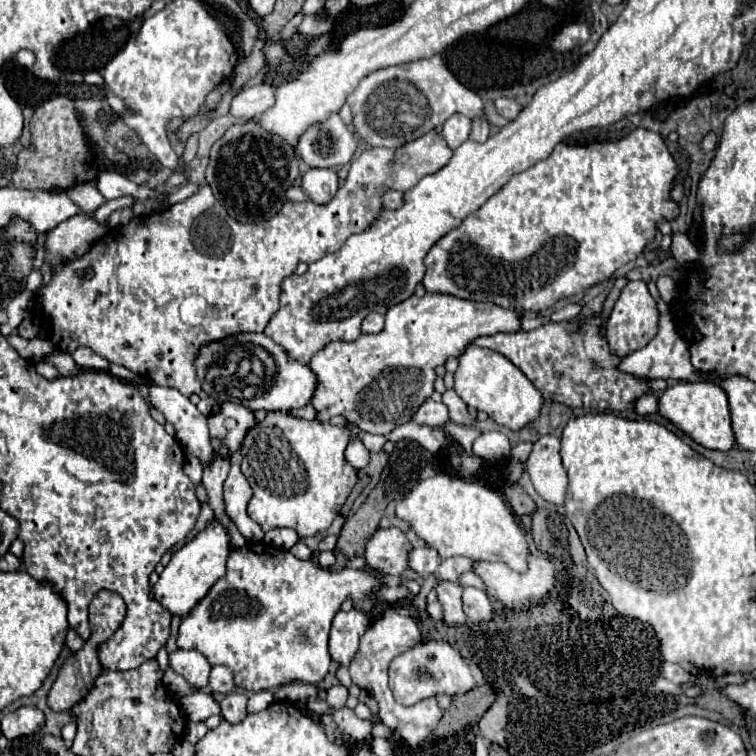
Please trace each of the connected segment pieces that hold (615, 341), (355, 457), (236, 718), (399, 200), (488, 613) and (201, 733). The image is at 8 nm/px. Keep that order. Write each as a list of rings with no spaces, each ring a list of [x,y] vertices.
[[[642,280],[628,282],[622,288],[620,298],[616,300],[614,310],[612,310],[610,318],[608,318],[606,340],[608,340],[610,352],[622,358],[622,356],[630,354],[632,350],[644,348],[652,340],[652,336],[656,336],[656,332],[658,332],[658,320],[660,320],[660,312],[658,312],[654,296],[648,292],[646,282],[642,282]]]
[[[352,440],[348,444],[348,448],[346,448],[346,460],[354,468],[358,468],[358,470],[362,470],[368,464],[368,452],[362,448],[362,442],[360,440]]]
[[[230,692],[220,700],[222,718],[230,724],[238,724],[248,716],[248,696],[242,692]]]
[[[396,190],[386,192],[386,196],[384,196],[384,206],[386,208],[396,210],[396,208],[400,208],[400,204],[404,204],[404,194],[402,192],[396,192]]]
[[[464,588],[462,602],[464,602],[464,612],[472,622],[480,624],[480,622],[490,622],[494,618],[494,608],[486,592],[478,588]]]
[[[188,722],[188,726],[186,726],[186,740],[196,744],[200,738],[204,738],[208,734],[208,730],[210,728],[204,722]]]

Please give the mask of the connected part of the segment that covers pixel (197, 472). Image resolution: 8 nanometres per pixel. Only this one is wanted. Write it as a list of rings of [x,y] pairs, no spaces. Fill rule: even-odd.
[[[188,456],[183,470],[195,485],[198,485],[201,482],[203,467],[196,457]]]

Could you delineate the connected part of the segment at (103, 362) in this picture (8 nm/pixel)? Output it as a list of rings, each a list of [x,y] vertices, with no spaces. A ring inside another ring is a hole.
[[[78,348],[74,354],[72,354],[74,362],[78,364],[78,368],[82,370],[96,370],[96,372],[108,372],[110,368],[110,362],[102,356],[98,356],[96,352],[92,352],[90,348]]]

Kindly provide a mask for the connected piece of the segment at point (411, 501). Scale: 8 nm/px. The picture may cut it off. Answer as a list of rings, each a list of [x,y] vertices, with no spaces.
[[[450,474],[426,478],[396,506],[396,514],[408,520],[412,530],[444,558],[468,556],[484,562],[502,562],[516,572],[528,570],[530,544],[522,524],[500,492],[478,482],[468,482]]]

